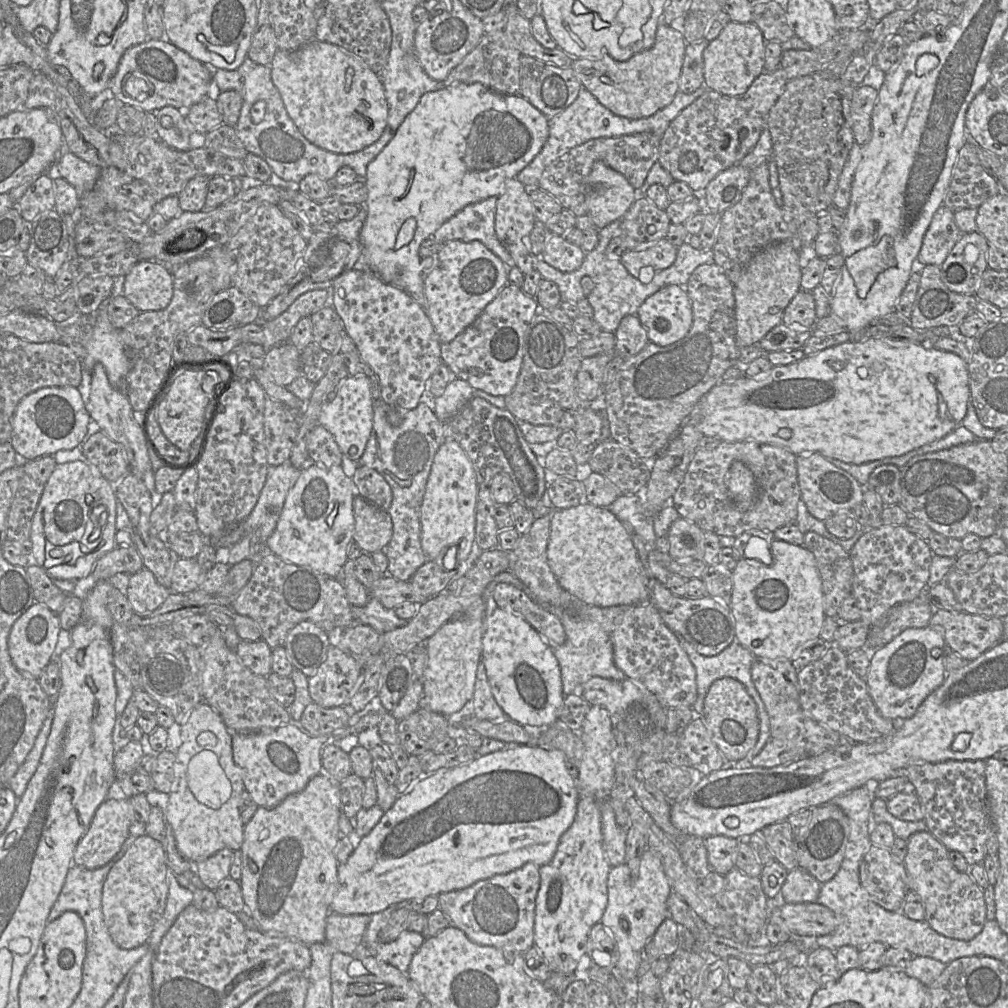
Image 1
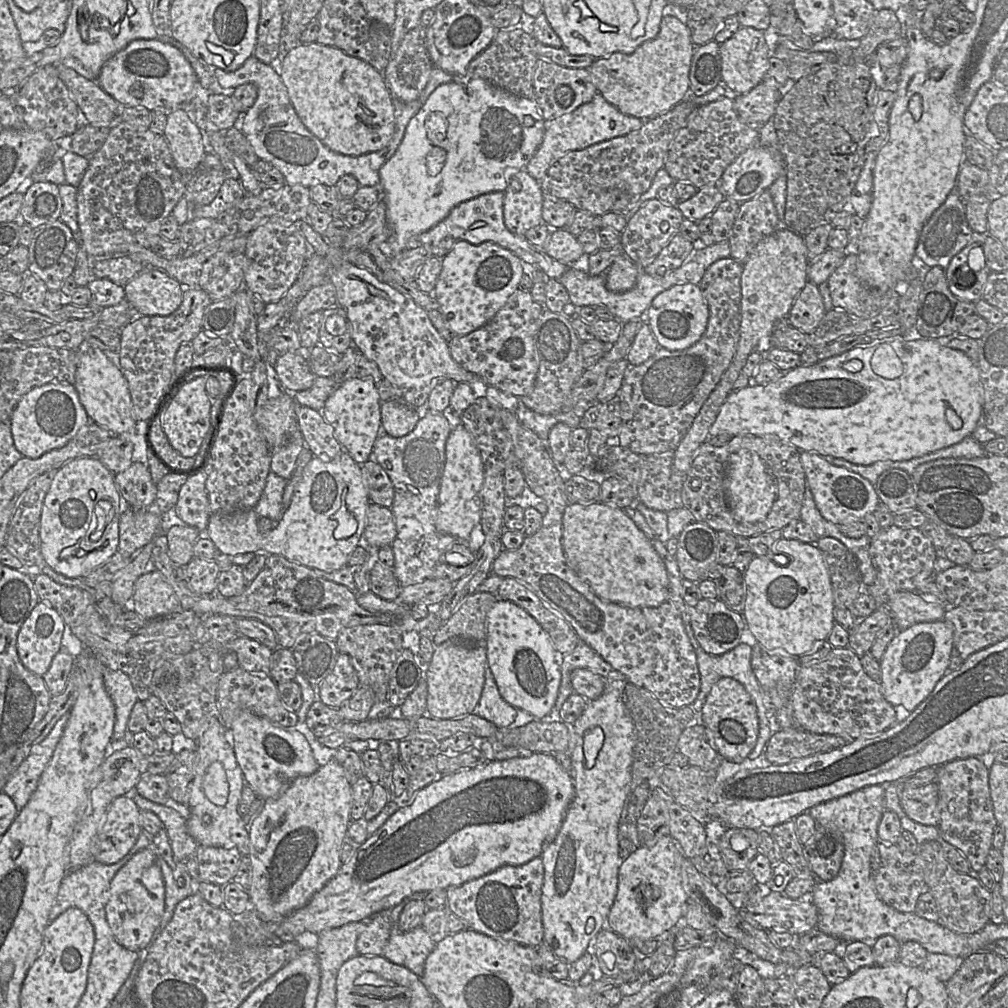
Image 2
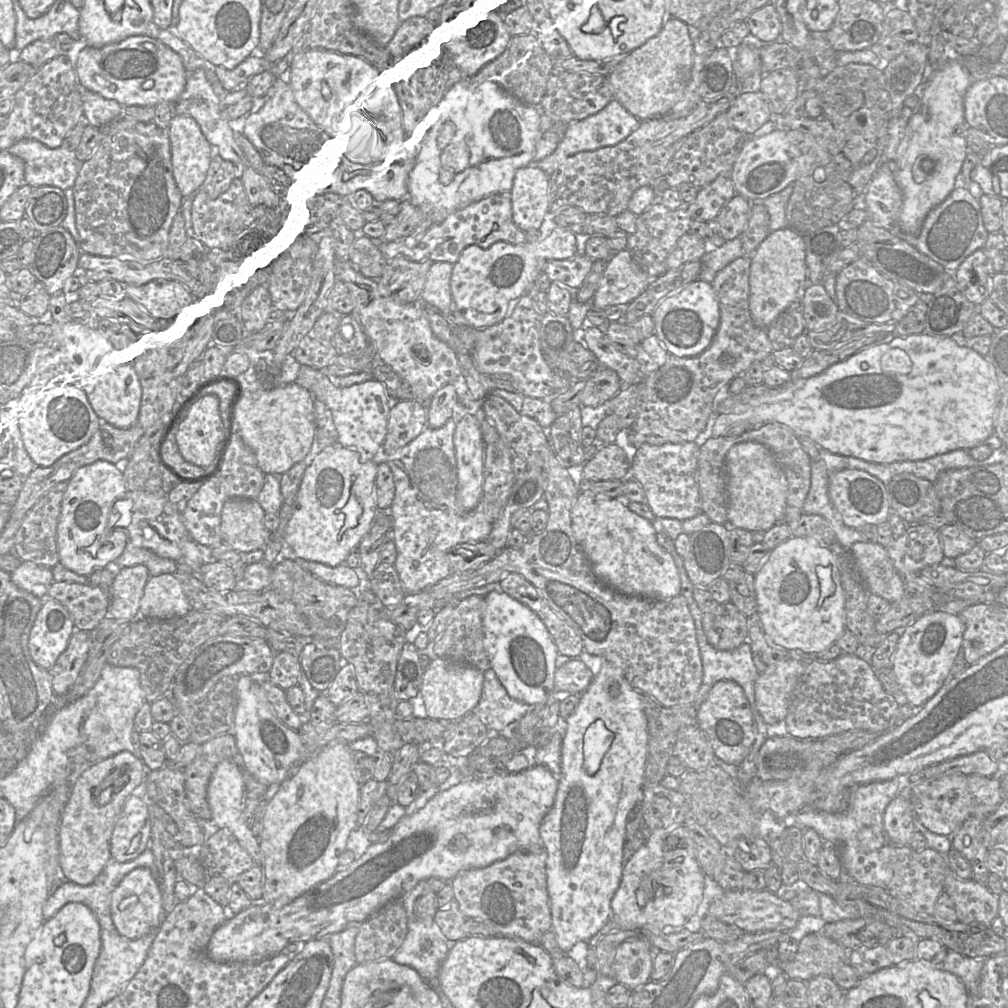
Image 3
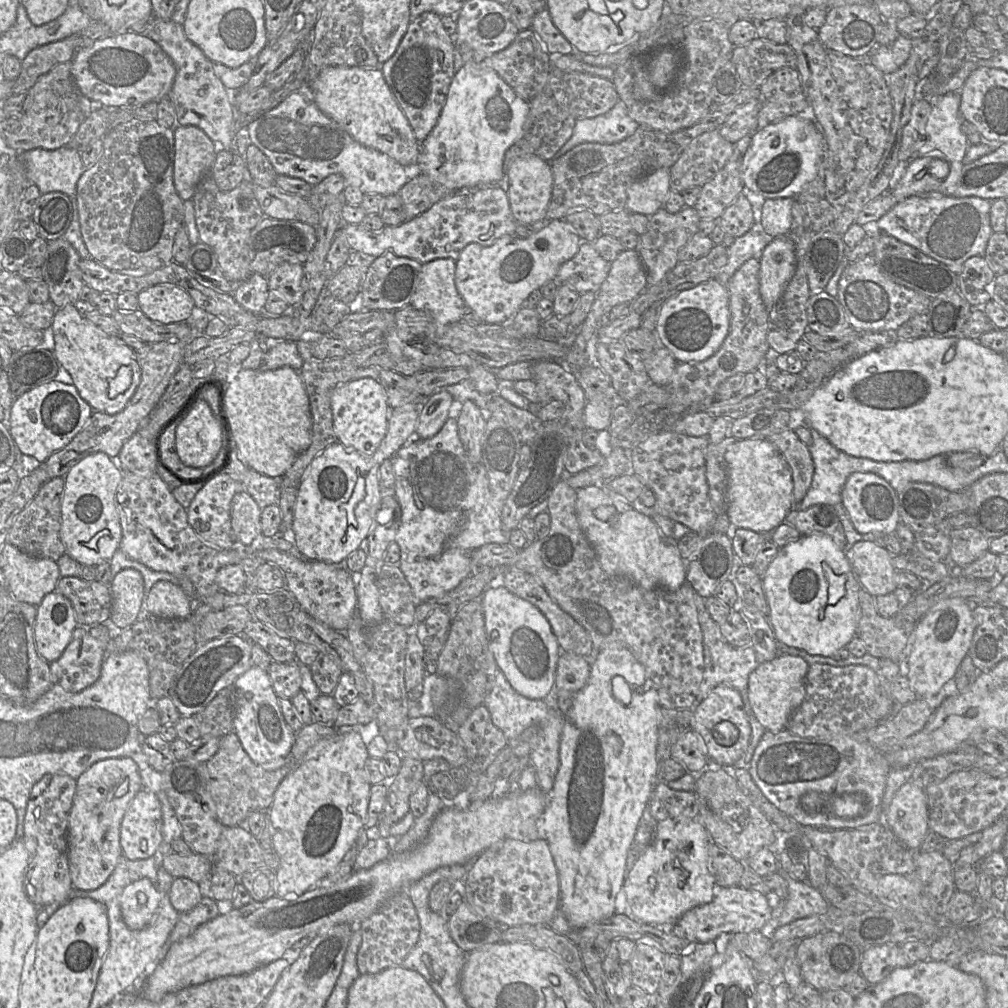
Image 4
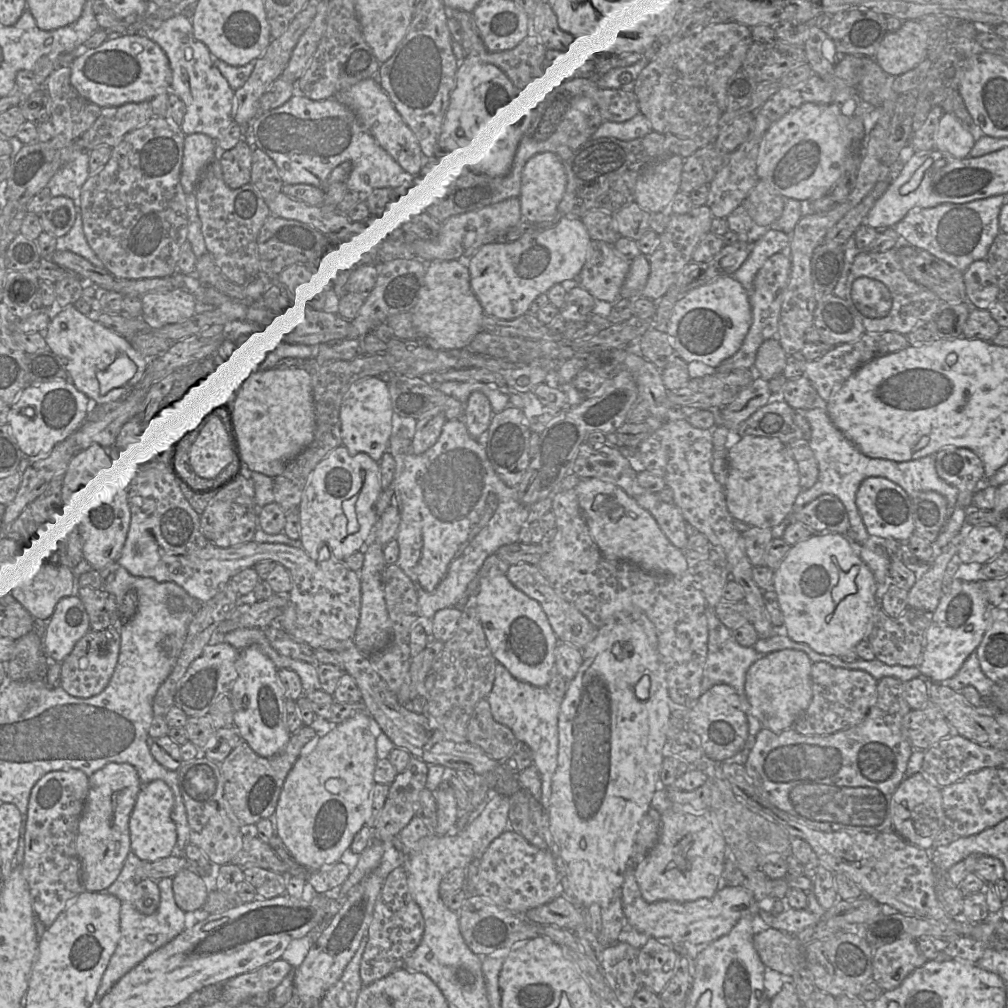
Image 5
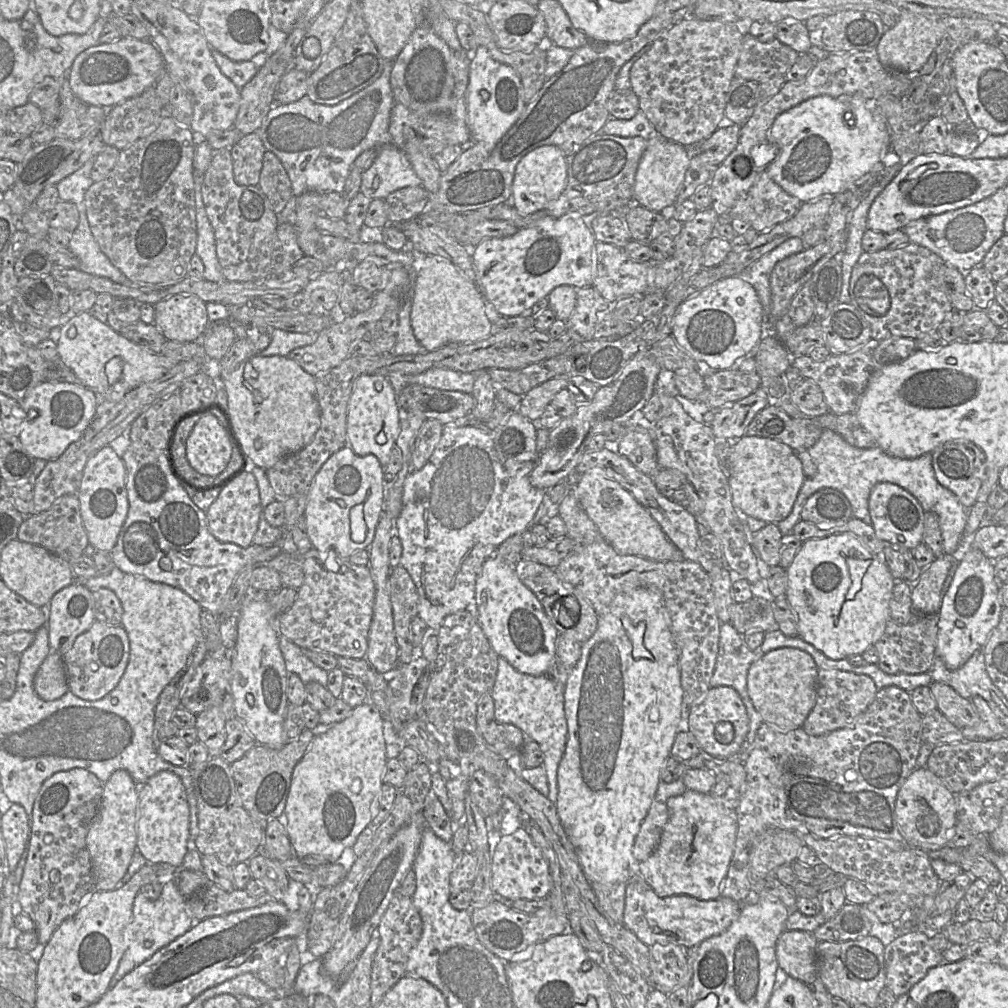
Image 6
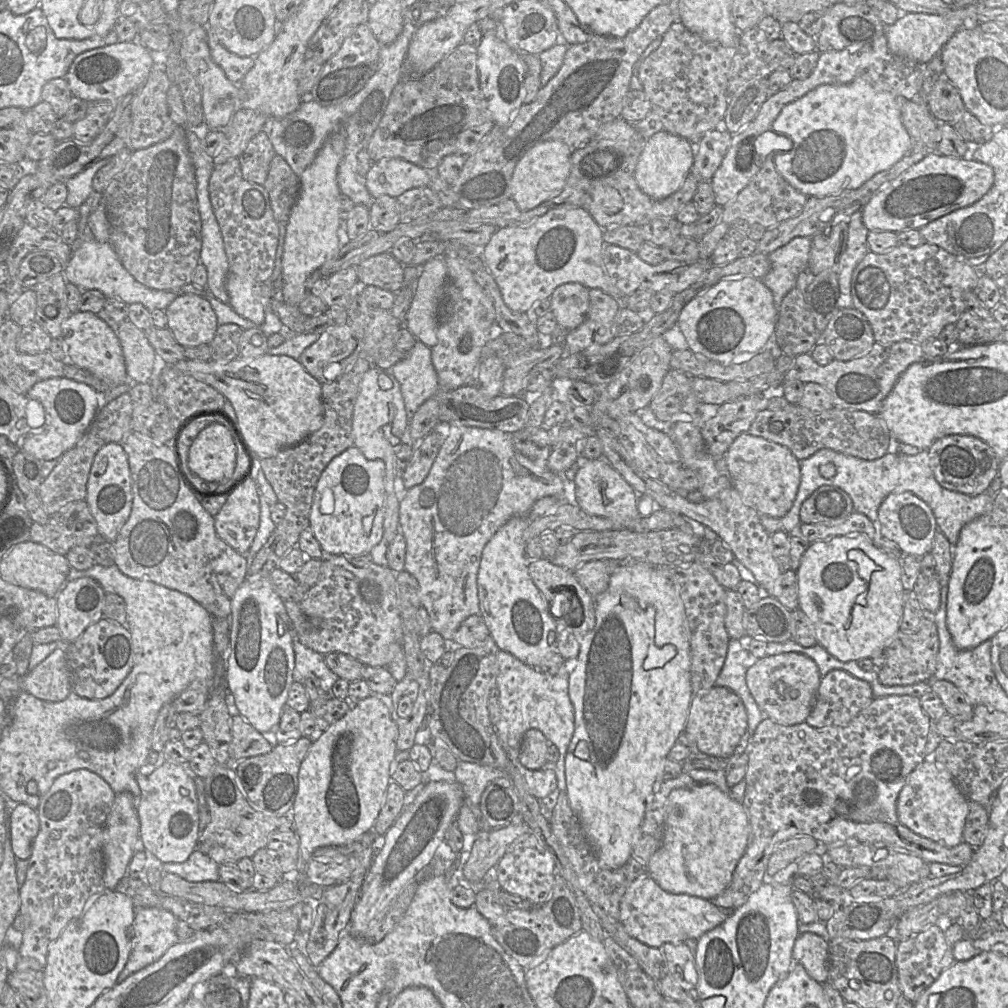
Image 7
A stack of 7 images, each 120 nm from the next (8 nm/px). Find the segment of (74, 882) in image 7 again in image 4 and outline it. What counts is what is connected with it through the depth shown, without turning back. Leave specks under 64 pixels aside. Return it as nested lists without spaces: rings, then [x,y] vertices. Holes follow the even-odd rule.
[[[46,774],[32,788],[24,819],[24,838],[35,838],[36,853],[24,877],[28,899],[38,908],[62,905],[72,897],[73,885],[68,859],[68,821],[76,792],[76,779],[68,775]]]

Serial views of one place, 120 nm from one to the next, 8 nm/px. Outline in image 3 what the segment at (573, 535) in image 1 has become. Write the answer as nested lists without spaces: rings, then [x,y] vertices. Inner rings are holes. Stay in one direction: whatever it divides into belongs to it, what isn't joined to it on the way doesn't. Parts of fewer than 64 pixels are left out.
[[[579,492],[571,509],[574,537],[587,556],[595,576],[610,588],[629,596],[670,600],[681,594],[678,569],[670,553],[657,542],[653,524],[630,511],[619,500]]]

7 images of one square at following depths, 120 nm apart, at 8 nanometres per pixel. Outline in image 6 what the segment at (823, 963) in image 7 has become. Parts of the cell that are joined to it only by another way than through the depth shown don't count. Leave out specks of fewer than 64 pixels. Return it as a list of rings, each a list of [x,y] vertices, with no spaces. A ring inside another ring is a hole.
[[[785,930],[776,943],[779,967],[804,984],[812,983],[819,978],[817,945],[818,941],[813,933]]]

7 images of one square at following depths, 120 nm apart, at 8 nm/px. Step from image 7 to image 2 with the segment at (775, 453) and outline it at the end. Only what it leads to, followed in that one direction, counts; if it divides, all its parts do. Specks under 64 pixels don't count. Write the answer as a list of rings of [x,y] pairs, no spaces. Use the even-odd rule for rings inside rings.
[[[742,449],[729,456],[726,496],[730,511],[738,522],[761,522],[770,512],[777,496],[777,485],[764,462],[755,452]]]

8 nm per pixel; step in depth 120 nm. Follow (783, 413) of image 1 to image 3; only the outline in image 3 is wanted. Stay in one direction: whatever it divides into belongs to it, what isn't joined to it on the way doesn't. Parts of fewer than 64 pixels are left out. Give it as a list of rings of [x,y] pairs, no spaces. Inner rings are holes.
[[[915,334],[907,337],[894,336],[889,343],[882,342],[879,345],[874,345],[852,355],[842,362],[833,364],[816,376],[792,381],[792,383],[800,383],[803,384],[803,386],[797,389],[794,395],[788,400],[751,407],[742,413],[714,415],[712,419],[711,436],[722,436],[726,430],[737,423],[748,423],[752,426],[780,423],[787,426],[797,437],[807,437],[815,442],[821,449],[825,449],[833,454],[855,457],[867,462],[890,464],[898,461],[925,460],[957,449],[970,450],[973,447],[983,444],[994,432],[993,415],[998,404],[999,394],[999,385],[995,369],[984,356],[971,348],[958,345],[950,336],[930,336],[927,334]],[[890,349],[901,349],[909,356],[912,362],[912,368],[909,373],[890,373],[882,369],[881,357]]]

